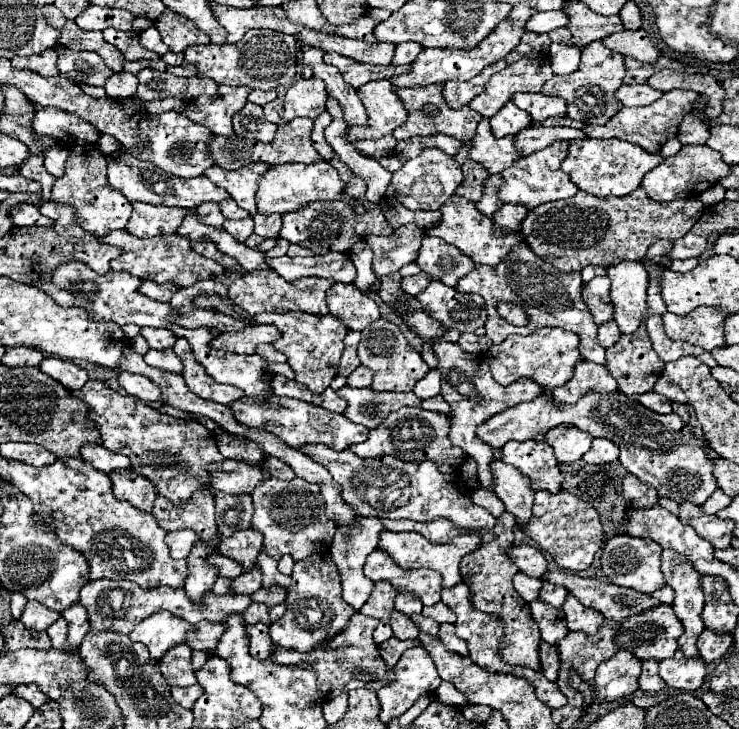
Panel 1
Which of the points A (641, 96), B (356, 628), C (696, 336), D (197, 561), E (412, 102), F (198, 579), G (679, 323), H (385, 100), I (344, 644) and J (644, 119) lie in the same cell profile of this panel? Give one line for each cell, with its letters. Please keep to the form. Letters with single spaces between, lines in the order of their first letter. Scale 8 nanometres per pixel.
A
B I
C G
D F
E
H
J

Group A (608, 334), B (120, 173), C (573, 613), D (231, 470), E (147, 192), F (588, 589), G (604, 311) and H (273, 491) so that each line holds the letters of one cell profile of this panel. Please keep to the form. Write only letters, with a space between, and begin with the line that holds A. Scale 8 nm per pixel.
A
B E
C
D
F
G
H

